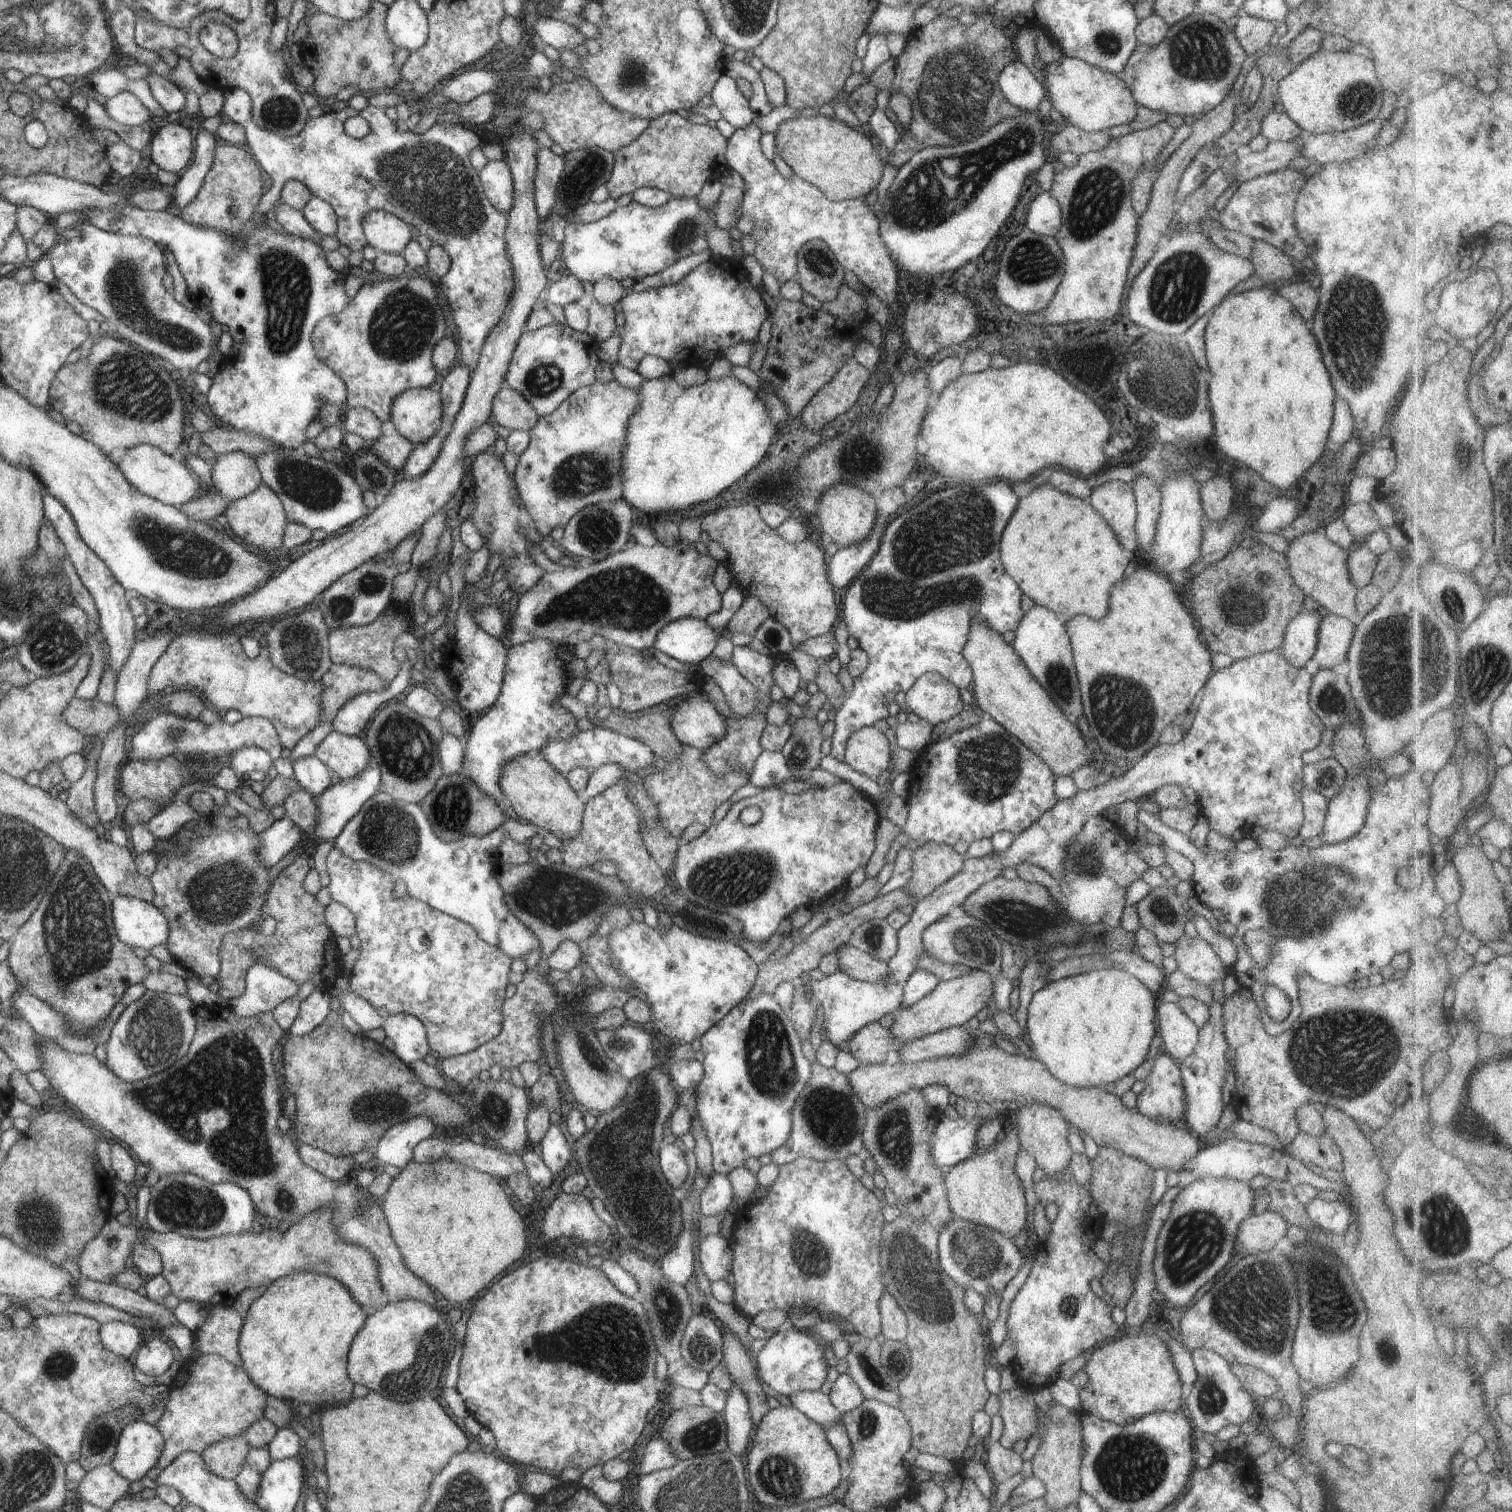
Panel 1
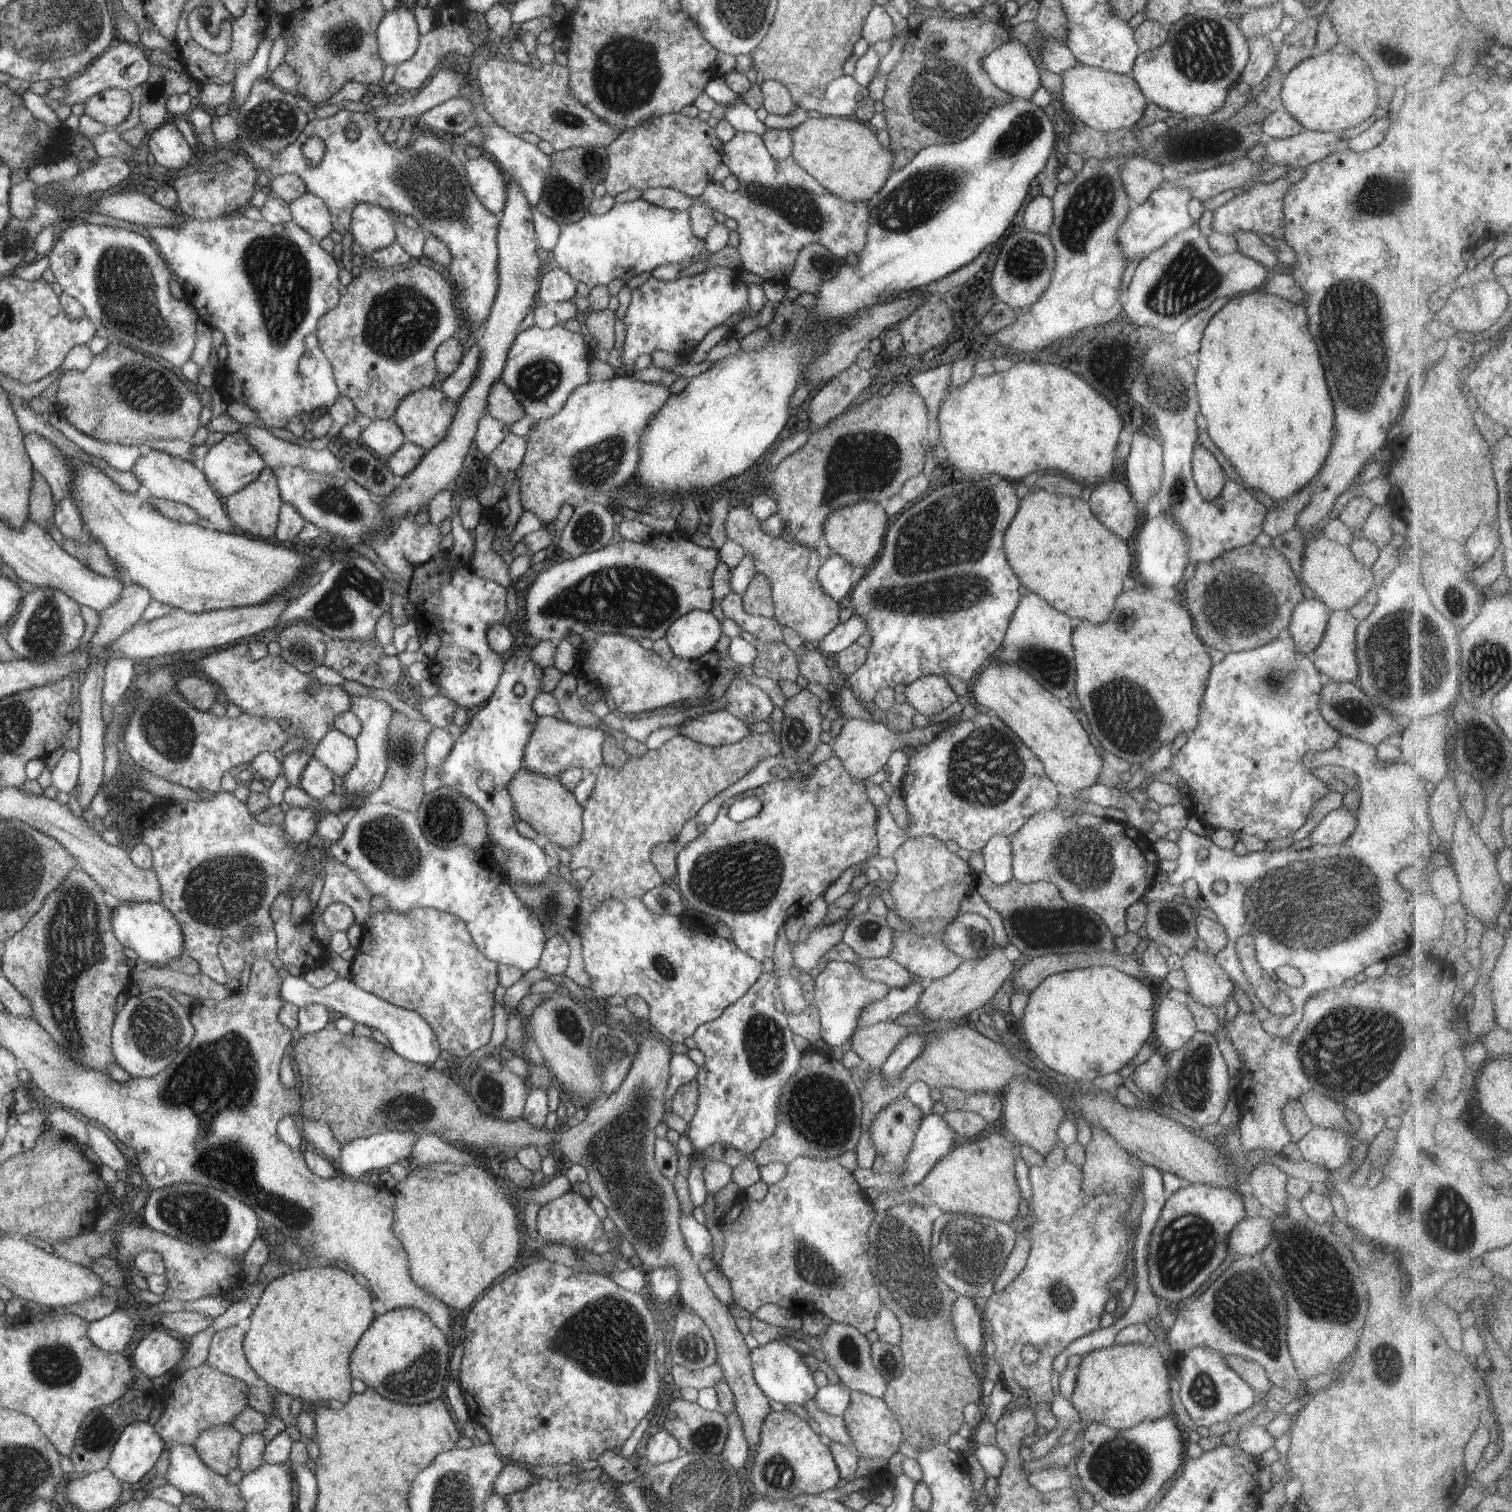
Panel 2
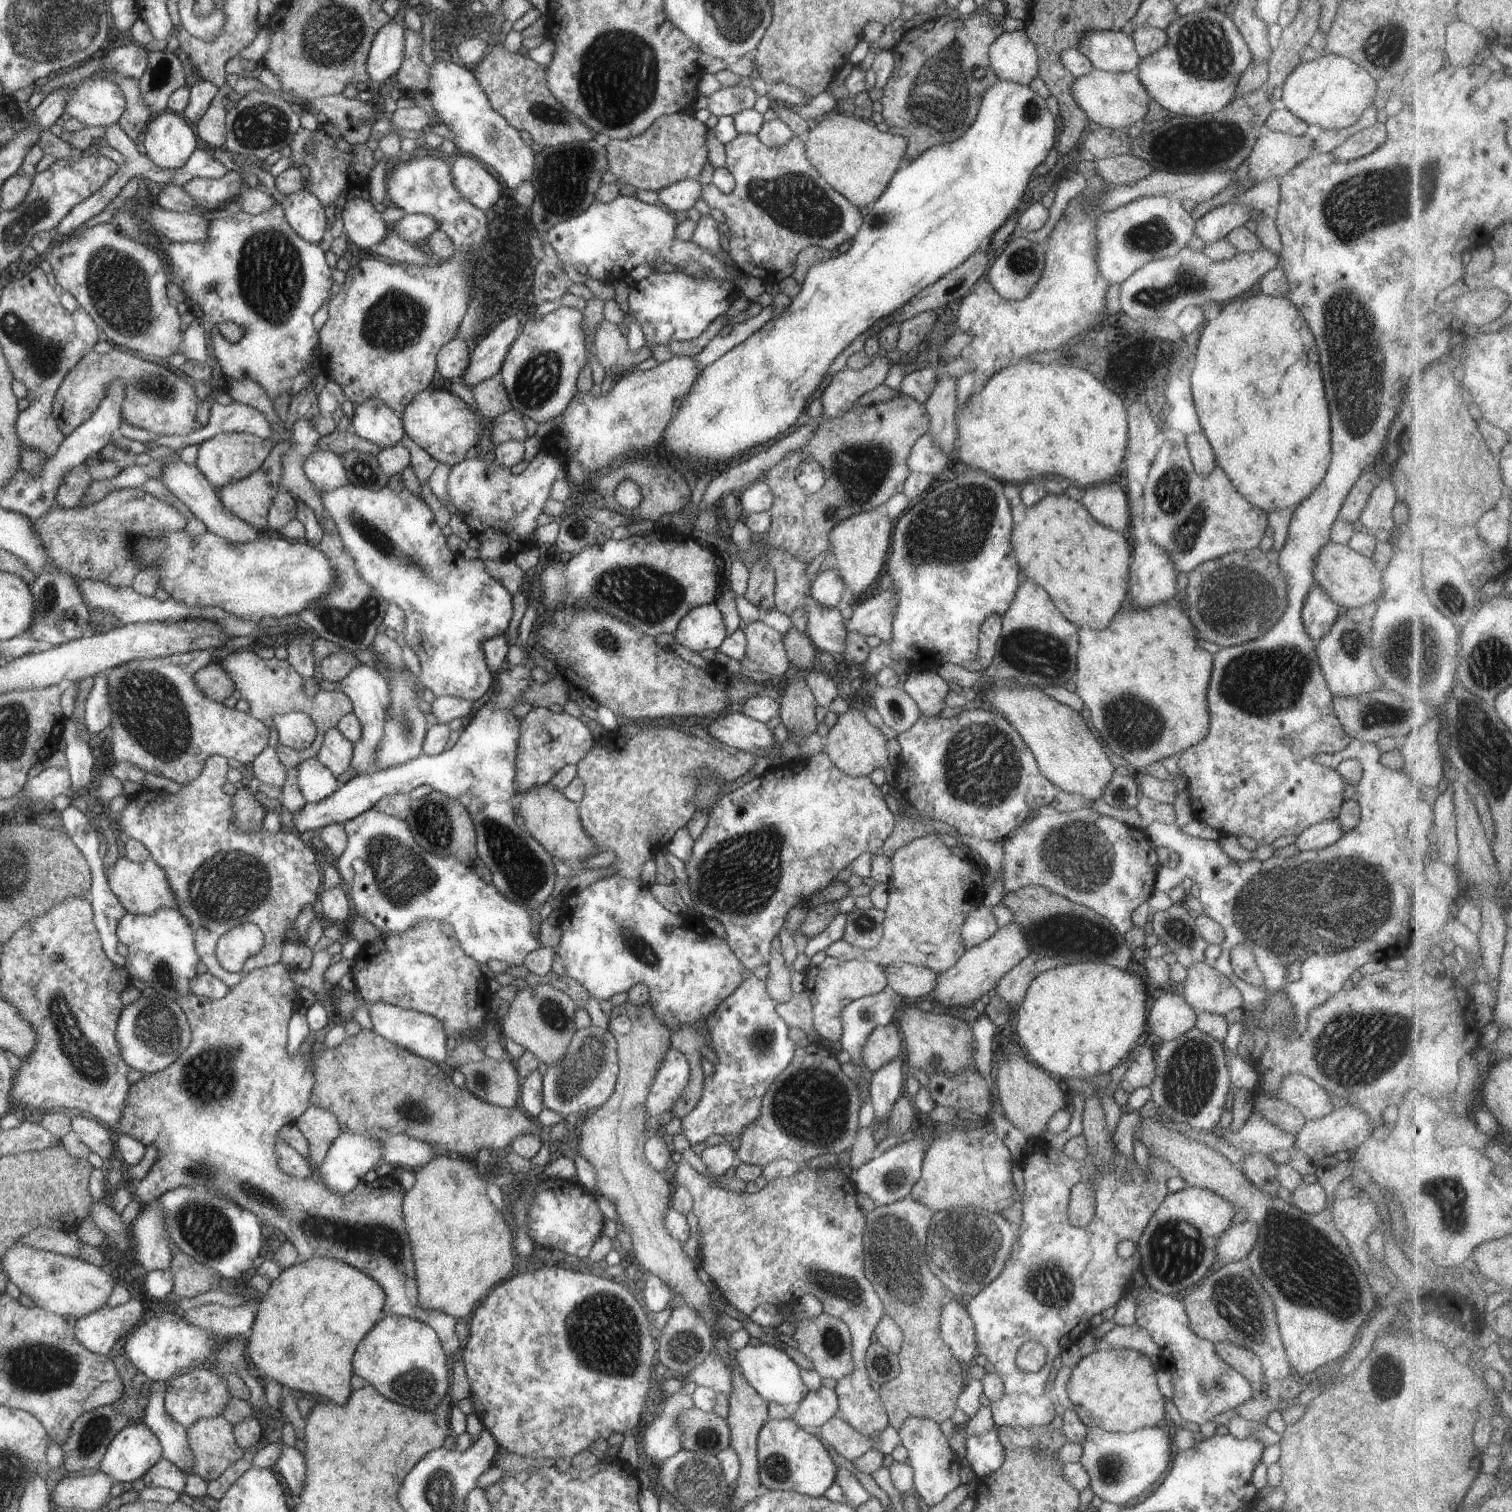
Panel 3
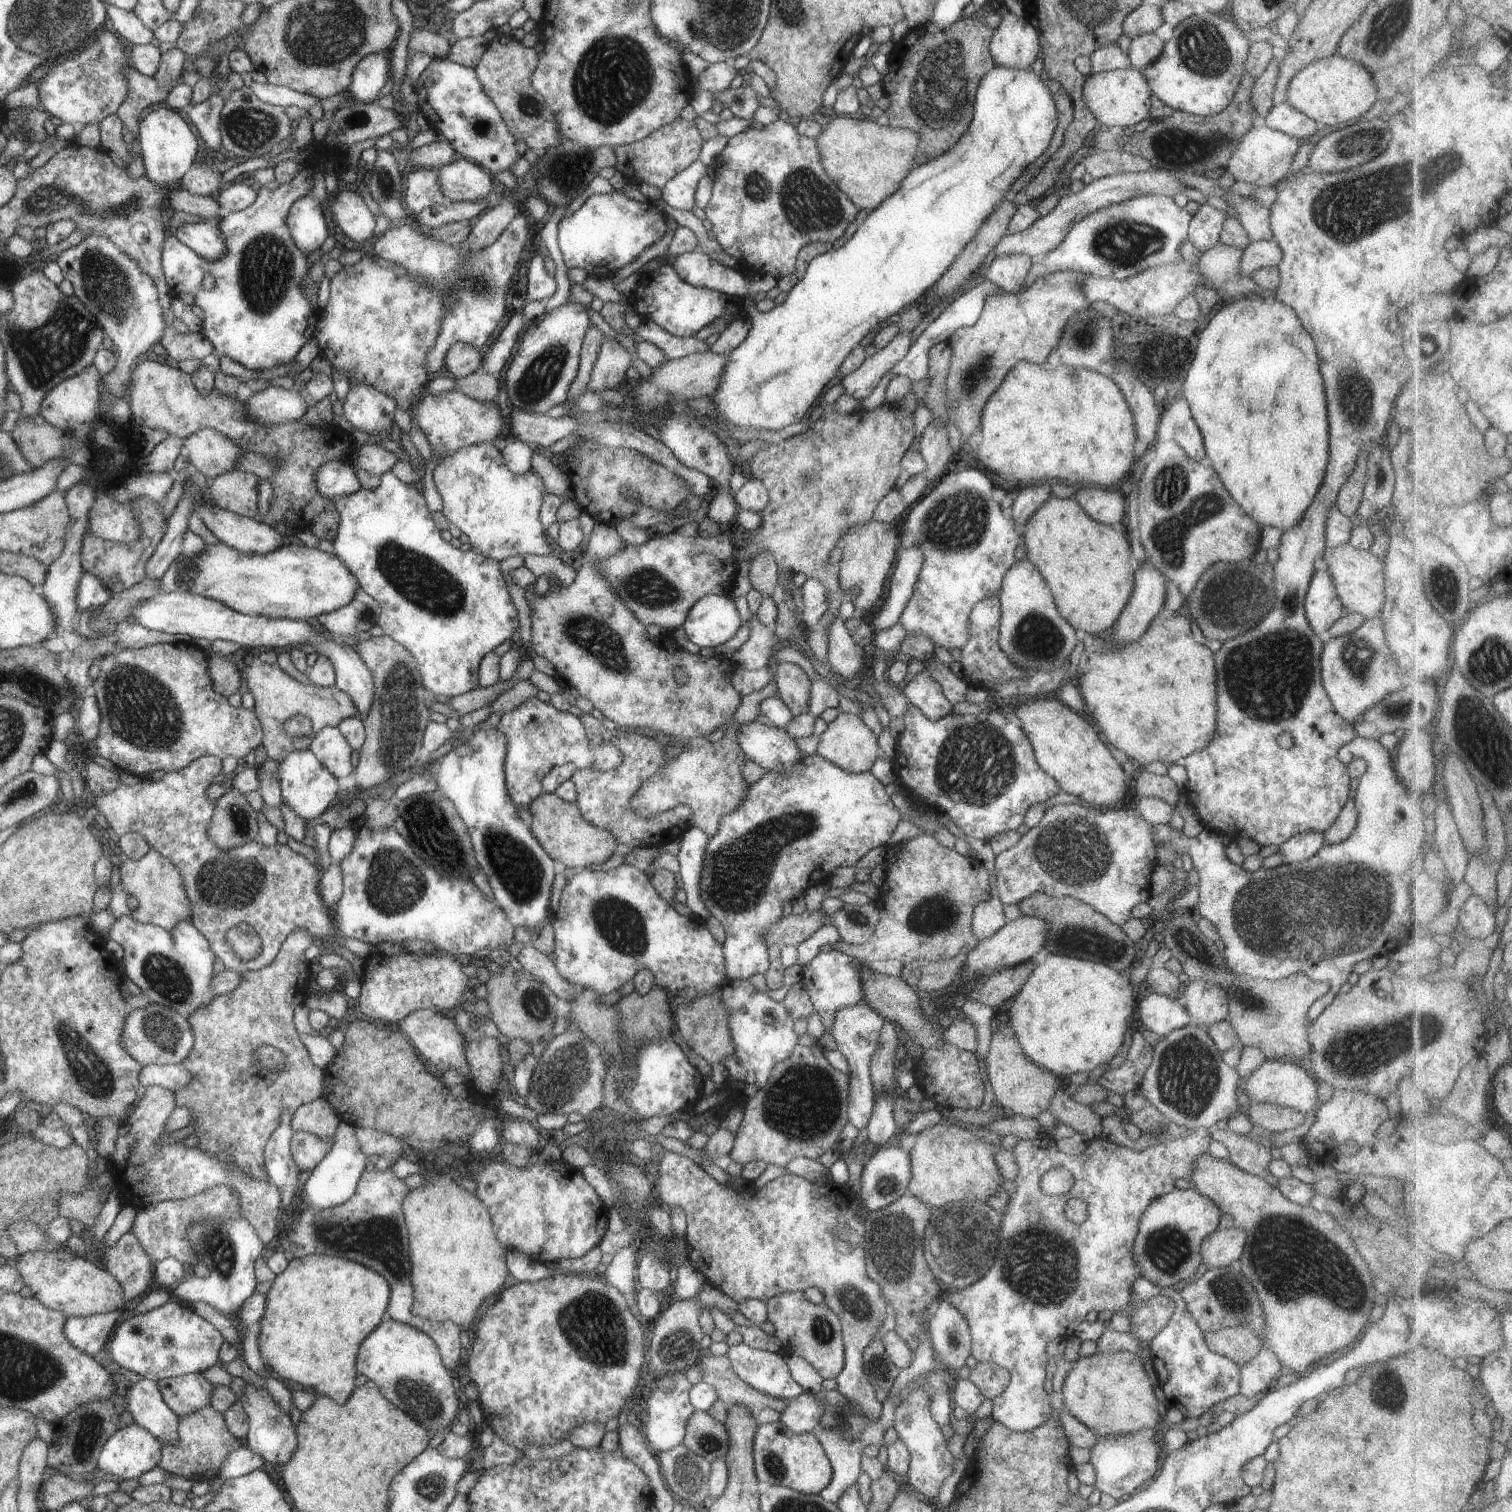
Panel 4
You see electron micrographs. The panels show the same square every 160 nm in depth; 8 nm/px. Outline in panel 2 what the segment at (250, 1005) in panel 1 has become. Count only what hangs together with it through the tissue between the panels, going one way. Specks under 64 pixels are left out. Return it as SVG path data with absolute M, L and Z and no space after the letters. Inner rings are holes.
M285 975L282 987L279 990L280 998L288 1004L296 1004L298 1008L302 1008L311 1004L324 1005L327 1008L340 1012L344 1017L350 1018L356 1024L361 1022L370 1028L380 1030L390 1041L390 1048L397 1055L404 1057L413 1063L431 1065L436 1062L436 1058L440 1056L440 1048L438 1048L438 1037L434 1033L434 1029L424 1020L420 1013L397 1007L388 1001L382 1000L372 993L364 992L352 979L337 978L324 988L317 989L310 986L302 977L293 977Z

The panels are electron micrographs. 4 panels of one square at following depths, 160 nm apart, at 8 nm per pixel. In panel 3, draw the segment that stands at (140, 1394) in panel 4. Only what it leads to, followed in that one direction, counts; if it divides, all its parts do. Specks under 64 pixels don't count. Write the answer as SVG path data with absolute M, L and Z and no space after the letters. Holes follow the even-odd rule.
M153 1381L144 1411L143 1423L152 1429L163 1445L166 1458L186 1474L192 1475L195 1456L189 1445L187 1429L175 1421L166 1409L167 1383Z

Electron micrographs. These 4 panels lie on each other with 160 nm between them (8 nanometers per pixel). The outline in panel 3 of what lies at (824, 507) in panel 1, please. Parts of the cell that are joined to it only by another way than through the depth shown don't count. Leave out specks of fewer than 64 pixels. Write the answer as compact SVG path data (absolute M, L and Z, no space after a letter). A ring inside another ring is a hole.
M874 509L849 516L830 530L828 538L832 549L833 566L836 567L837 573L847 588L852 590L853 596L858 597L859 594L868 592L874 584L879 582L884 573L893 523L881 509Z

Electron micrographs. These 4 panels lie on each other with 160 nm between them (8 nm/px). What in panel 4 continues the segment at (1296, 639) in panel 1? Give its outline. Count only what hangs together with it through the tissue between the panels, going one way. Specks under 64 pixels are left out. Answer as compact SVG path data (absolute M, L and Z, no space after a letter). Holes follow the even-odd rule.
M1326 570L1316 571L1305 598L1305 613L1312 630L1318 635L1327 631L1342 616L1342 607L1331 574Z

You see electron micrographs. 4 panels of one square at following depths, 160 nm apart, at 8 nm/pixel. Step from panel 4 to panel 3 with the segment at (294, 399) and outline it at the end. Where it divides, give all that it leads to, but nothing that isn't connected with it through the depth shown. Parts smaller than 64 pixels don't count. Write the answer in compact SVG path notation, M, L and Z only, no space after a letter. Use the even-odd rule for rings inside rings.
M212 400L206 426L200 427L188 436L158 435L157 441L145 445L150 449L168 446L176 451L182 451L186 446L203 443L220 433L246 433L266 440L271 437L272 428L264 415L252 407L238 401L222 405Z

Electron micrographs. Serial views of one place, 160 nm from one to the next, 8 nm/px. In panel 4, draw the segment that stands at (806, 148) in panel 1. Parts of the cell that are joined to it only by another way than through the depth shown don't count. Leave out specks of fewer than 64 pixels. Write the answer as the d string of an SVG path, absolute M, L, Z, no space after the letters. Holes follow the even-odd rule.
M837 116L821 130L815 141L826 174L857 207L869 212L896 192L901 180L916 168L919 140L919 135L908 129L879 125L870 118Z

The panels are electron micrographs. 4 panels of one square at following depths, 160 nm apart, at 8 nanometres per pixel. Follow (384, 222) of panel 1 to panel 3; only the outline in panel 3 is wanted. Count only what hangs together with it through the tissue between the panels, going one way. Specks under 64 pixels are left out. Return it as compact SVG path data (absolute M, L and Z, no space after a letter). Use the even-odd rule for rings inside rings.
M351 195L347 199L342 211L343 228L346 229L347 239L358 248L370 249L378 242L383 242L388 232L382 216L378 218L378 210L369 200L360 199Z

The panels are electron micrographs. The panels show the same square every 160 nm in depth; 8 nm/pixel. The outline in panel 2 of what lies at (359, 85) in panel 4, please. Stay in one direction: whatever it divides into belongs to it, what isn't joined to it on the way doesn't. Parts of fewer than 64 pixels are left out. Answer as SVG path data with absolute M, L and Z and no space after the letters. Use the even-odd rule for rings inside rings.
M398 4L395 9L388 11L377 32L377 43L385 66L398 66L410 60L419 48L421 36L413 9Z

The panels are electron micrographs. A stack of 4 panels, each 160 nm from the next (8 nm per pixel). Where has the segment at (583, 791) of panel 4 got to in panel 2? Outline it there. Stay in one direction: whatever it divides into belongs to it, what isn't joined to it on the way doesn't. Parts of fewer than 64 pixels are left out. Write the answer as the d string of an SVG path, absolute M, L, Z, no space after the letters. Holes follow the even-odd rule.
M772 730L766 733L748 733L746 738L721 747L701 745L679 734L660 748L649 750L645 756L630 756L621 769L606 764L599 767L596 770L594 790L584 804L582 842L568 849L571 854L569 868L572 872L582 867L592 871L591 878L581 890L581 918L586 921L606 899L640 899L649 890L667 882L652 864L652 847L676 840L687 822L696 816L706 802L744 778L763 758L778 755L782 755L781 740Z

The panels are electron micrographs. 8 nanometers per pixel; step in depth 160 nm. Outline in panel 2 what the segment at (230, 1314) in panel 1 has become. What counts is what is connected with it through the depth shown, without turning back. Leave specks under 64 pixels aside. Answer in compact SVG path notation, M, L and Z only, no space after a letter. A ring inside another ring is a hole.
M249 1319L214 1333L207 1362L220 1372L244 1381L248 1386L261 1386L261 1378L248 1364L243 1349L243 1338L250 1328Z

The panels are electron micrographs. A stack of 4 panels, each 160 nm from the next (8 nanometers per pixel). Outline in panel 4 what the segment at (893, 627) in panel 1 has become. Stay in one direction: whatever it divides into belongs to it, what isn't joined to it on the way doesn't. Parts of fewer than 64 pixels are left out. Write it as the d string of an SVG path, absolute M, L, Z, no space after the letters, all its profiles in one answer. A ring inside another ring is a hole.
M969 468L958 473L946 472L940 482L912 506L904 522L900 545L901 549L912 546L920 549L923 563L912 596L899 618L908 635L927 636L935 646L942 646L948 651L952 648L962 650L971 635L968 630L971 610L980 601L999 596L1004 575L1016 562L1016 548L1023 536L1015 520L1006 518L1000 504L994 501L994 487L997 487L996 484L982 470Z

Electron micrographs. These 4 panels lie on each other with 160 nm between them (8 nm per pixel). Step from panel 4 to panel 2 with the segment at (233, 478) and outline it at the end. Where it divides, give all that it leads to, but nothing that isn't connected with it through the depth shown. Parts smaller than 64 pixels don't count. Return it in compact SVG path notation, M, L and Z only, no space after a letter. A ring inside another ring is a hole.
M268 466L264 467L254 482L224 500L226 511L230 514L235 528L242 534L257 536L258 539L274 539L283 503L282 494L279 492L278 477Z

